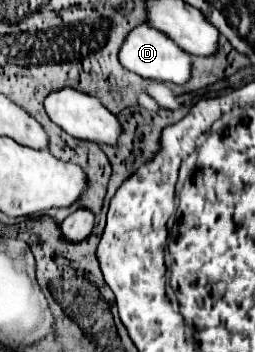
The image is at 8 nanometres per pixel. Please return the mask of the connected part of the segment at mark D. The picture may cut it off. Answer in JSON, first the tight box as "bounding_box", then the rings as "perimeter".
{"bounding_box":[119,24,191,84],"perimeter":[[[147,24],[135,26],[123,40],[119,48],[119,60],[121,66],[127,70],[139,74],[141,78],[149,80],[159,80],[159,82],[175,82],[175,84],[185,84],[191,76],[191,56],[177,48],[173,40],[169,40],[165,34],[157,32],[155,28],[149,28]]]}

